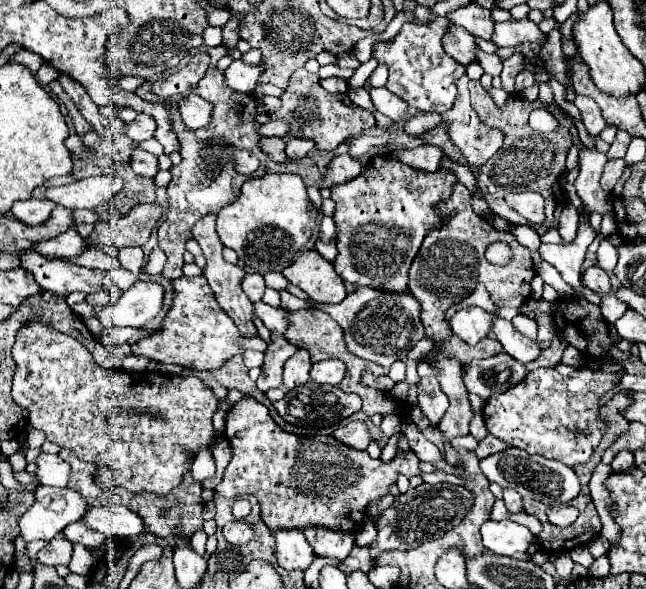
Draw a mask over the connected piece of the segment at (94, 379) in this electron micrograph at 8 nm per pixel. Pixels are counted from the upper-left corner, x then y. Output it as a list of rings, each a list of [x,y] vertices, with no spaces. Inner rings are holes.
[[[29,323],[17,333],[13,359],[17,363],[17,373],[13,377],[11,397],[15,403],[29,409],[31,427],[43,431],[47,441],[59,447],[69,447],[81,459],[97,463],[97,483],[103,487],[121,485],[131,493],[169,493],[175,485],[179,485],[183,473],[187,471],[187,457],[195,455],[203,445],[213,445],[211,419],[217,411],[217,399],[215,393],[195,375],[183,377],[103,369],[77,339],[67,337],[43,323]]]

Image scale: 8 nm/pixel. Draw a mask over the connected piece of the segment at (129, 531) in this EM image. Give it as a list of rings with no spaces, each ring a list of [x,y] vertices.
[[[99,505],[85,513],[83,521],[107,537],[137,537],[145,533],[143,519],[123,505]]]

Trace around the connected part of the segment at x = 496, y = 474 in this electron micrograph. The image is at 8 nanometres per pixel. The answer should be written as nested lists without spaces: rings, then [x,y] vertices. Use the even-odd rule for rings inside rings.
[[[509,447],[501,453],[493,453],[491,457],[481,459],[479,465],[481,465],[481,471],[485,473],[485,477],[489,481],[499,483],[503,489],[517,491],[523,499],[535,499],[535,501],[541,501],[549,507],[567,505],[581,491],[579,479],[571,467],[567,467],[559,461],[539,457],[539,455],[531,455],[531,453],[517,449],[517,447]]]

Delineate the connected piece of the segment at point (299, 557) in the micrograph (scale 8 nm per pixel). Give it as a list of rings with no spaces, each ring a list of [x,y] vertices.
[[[279,531],[275,533],[275,539],[277,565],[281,565],[283,569],[307,569],[313,563],[315,553],[311,545],[305,541],[303,531]]]

